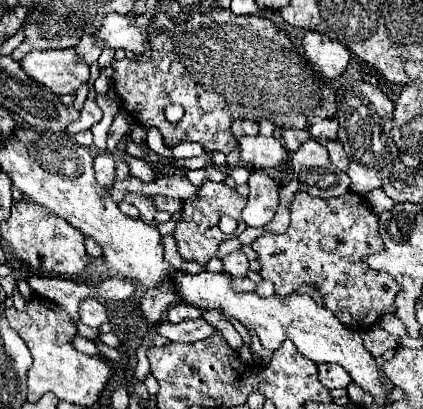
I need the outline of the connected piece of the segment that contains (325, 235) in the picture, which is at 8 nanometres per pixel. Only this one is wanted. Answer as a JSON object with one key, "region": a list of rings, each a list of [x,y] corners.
{"region":[[[302,190],[296,192],[288,232],[268,232],[256,238],[252,248],[262,266],[260,274],[264,280],[274,284],[276,296],[288,296],[304,284],[314,284],[320,288],[326,308],[330,308],[330,312],[350,328],[368,328],[380,316],[396,312],[394,298],[400,292],[396,280],[362,262],[362,256],[382,248],[382,238],[378,234],[378,216],[360,194],[348,192],[338,198],[316,198]]]}

